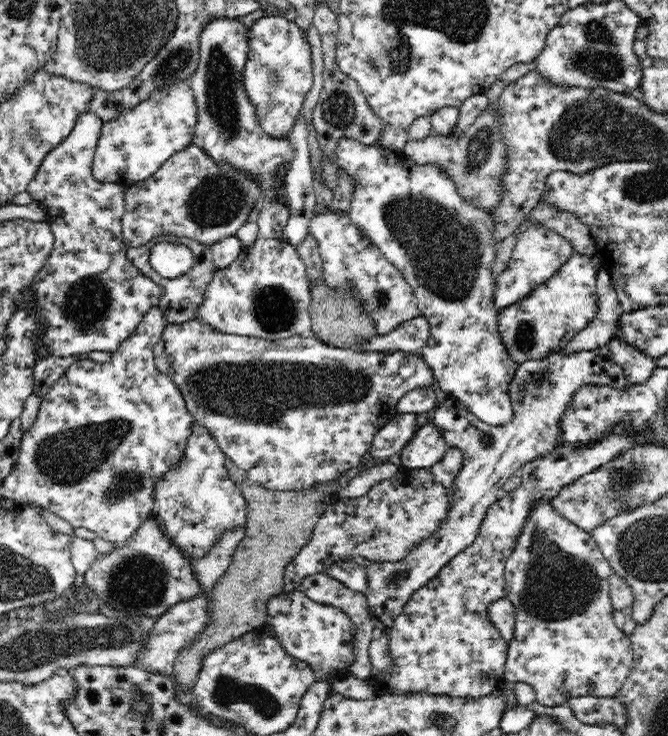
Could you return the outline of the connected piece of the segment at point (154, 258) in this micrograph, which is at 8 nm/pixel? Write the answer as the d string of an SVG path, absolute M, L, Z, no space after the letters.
M156 243L149 254L153 272L162 280L182 276L192 268L193 259L188 248L177 243Z

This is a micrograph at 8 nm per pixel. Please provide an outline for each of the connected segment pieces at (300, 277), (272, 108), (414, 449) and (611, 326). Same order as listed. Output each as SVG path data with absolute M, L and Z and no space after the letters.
M259 236L252 246L241 250L232 264L214 274L196 318L224 335L268 341L296 335L313 337L309 284L306 266L294 245Z
M282 14L260 16L255 19L247 32L247 43L249 46L248 60L245 62L243 73L246 94L255 107L255 115L264 132L273 138L284 139L291 135L296 118L302 110L302 103L306 100L306 94L312 88L312 78L314 78L312 66L314 64L312 64L310 43L302 28L299 28L294 21L287 20Z
M435 424L420 427L399 452L401 468L423 469L434 466L450 448Z
M600 270L597 276L597 291L599 294L599 312L564 348L564 354L592 351L607 346L617 332L618 317L624 314L620 307L614 284L611 283L609 273Z

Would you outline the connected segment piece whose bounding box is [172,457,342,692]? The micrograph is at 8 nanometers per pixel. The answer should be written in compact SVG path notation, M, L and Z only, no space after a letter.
M228 457L225 458L225 465L229 470L230 480L236 481L246 499L246 536L240 540L226 572L215 585L204 591L207 596L207 625L190 644L181 648L174 661L172 677L180 692L186 692L196 684L204 656L231 640L236 640L245 632L264 626L267 600L284 593L286 566L309 542L324 509L340 500L338 493L342 488L336 480L318 483L304 491L271 491L237 471Z

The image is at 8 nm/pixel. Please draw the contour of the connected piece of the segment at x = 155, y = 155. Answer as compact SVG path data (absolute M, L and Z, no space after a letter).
M184 80L178 81L176 84L164 85L135 107L122 110L116 120L103 123L92 164L92 174L96 180L112 181L114 184L121 184L125 187L136 181L146 180L172 156L172 153L178 152L192 142L197 122L197 104L189 81Z

